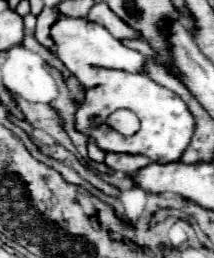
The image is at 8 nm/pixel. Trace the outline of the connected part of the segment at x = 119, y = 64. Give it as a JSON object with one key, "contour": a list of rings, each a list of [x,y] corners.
{"contour":[[[60,17],[50,27],[50,37],[56,45],[56,57],[66,65],[66,69],[84,85],[92,87],[92,67],[106,67],[106,69],[122,69],[122,71],[144,71],[144,57],[138,51],[132,51],[124,47],[118,39],[114,39],[106,27],[100,27],[98,23],[92,23],[88,19],[72,19],[72,17]]]}

